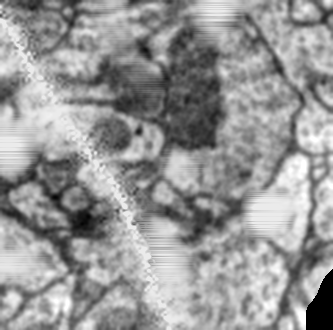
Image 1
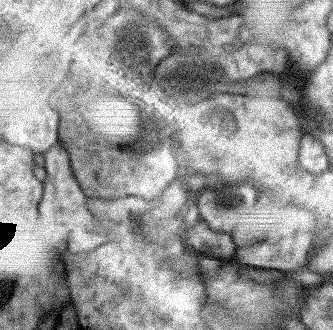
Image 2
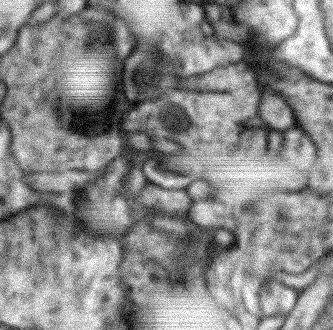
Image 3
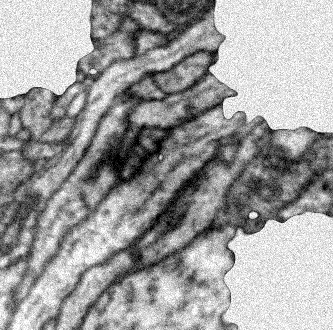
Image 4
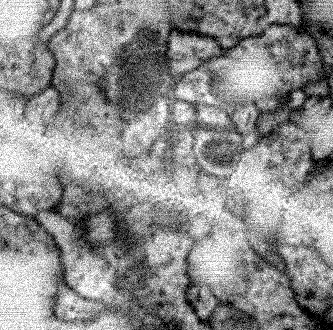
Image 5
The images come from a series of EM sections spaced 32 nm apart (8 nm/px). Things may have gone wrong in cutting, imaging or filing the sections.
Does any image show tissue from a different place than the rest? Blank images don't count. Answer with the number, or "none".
4

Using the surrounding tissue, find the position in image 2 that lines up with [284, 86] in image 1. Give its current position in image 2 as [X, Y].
[63, 88]

